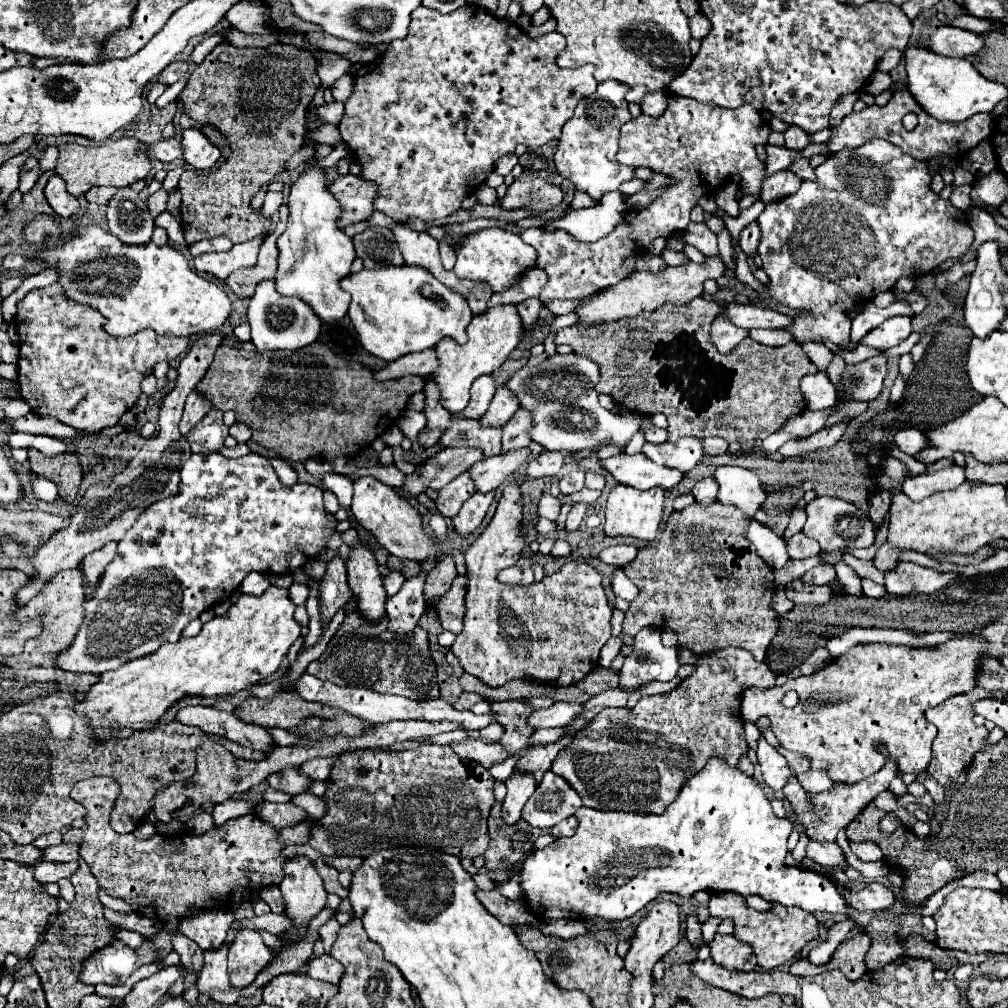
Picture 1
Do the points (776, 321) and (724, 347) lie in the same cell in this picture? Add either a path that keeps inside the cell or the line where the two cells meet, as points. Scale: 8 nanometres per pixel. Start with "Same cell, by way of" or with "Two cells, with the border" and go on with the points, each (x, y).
Two cells, with the border (722, 315), (727, 315), (728, 319), (731, 320), (733, 324), (736, 324), (739, 328), (744, 328), (749, 331)

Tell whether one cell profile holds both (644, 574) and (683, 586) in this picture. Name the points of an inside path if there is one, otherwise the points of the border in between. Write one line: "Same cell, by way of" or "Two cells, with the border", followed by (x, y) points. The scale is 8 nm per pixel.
Same cell, by way of (656, 575)

